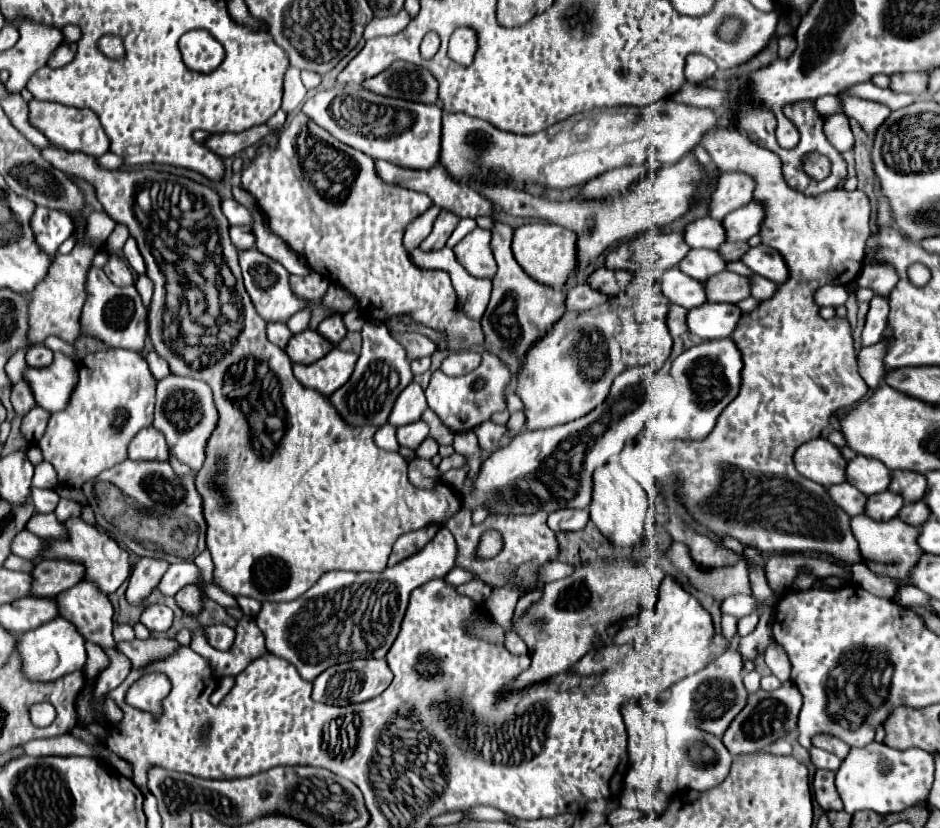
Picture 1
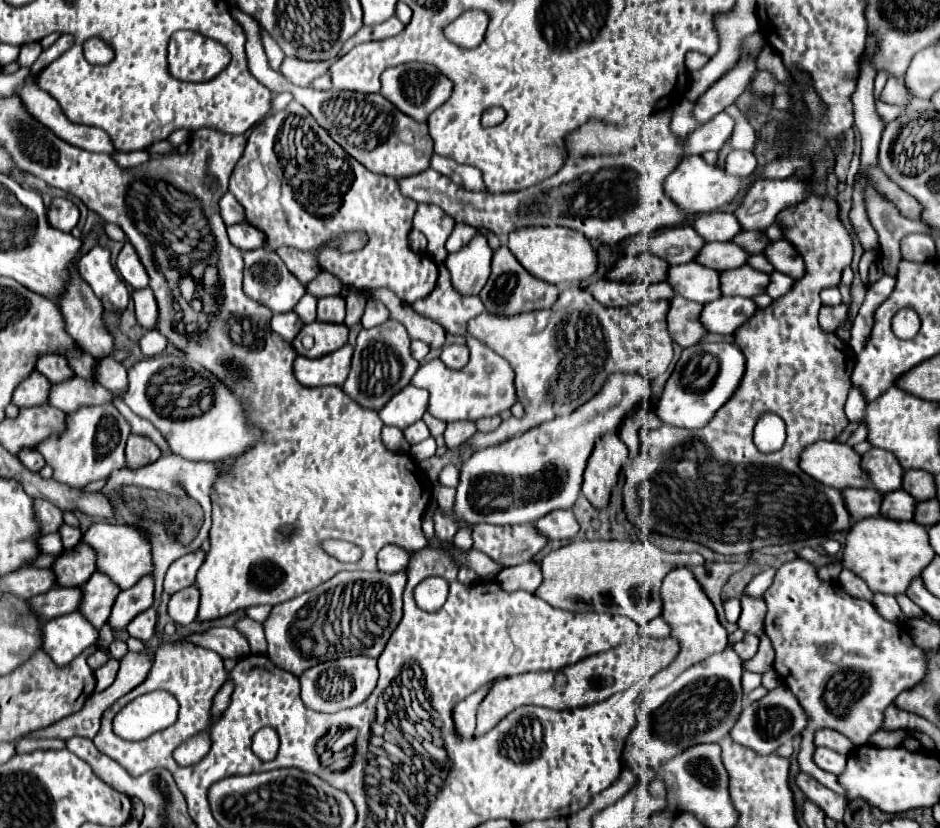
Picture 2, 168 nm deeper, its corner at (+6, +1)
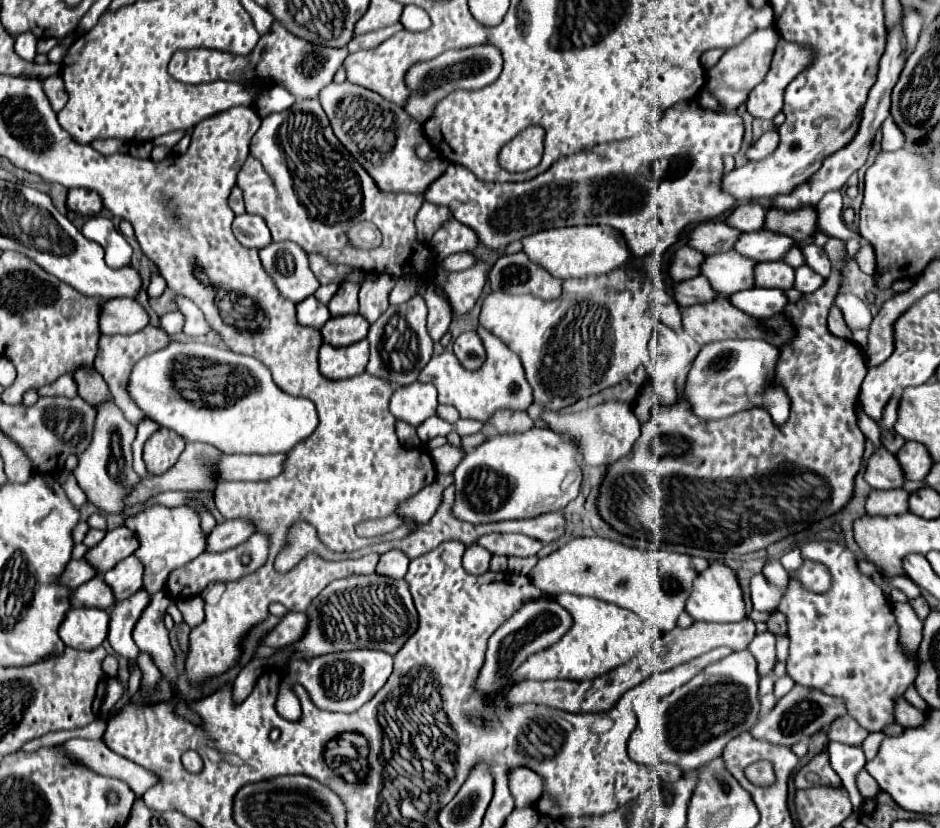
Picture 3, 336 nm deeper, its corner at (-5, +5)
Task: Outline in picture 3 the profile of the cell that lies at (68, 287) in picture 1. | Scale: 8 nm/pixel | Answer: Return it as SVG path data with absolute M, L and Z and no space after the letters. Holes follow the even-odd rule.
M109 299L101 305L99 327L103 335L131 335L149 323L145 309L135 299Z

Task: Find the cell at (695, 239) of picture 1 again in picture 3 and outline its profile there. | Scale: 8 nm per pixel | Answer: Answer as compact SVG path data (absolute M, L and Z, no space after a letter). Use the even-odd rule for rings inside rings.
M739 203L727 217L725 223L731 225L733 229L739 229L741 233L747 231L759 231L763 227L763 219L765 219L765 207L759 203Z

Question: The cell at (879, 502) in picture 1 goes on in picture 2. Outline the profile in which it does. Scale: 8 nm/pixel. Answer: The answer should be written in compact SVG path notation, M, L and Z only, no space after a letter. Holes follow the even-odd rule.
M896 489L892 493L884 495L882 501L882 515L894 519L894 521L912 521L912 513L916 509L916 499L906 493L904 489Z

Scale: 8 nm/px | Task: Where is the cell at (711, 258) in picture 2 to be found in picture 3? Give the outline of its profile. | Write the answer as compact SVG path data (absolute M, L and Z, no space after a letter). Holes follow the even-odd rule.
M755 231L755 233L743 233L739 235L735 243L735 251L743 253L743 257L753 259L757 263L761 261L779 261L787 249L793 247L791 237L771 233L771 231Z

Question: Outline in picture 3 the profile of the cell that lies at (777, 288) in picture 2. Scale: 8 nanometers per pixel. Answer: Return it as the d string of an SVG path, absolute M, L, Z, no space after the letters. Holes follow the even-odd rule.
M807 265L795 269L795 289L801 293L813 293L823 285L823 277L819 277L815 271L811 271Z

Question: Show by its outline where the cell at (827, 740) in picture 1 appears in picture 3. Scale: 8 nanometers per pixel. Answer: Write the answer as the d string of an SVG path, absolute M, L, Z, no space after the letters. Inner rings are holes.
M839 717L829 727L829 741L839 741L845 745L861 745L869 733L853 719L853 717Z

